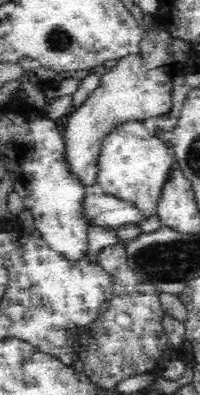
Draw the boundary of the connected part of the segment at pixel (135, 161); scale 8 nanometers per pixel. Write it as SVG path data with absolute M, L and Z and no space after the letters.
M128 118L105 137L99 155L96 181L104 193L134 202L144 214L151 216L162 199L164 187L170 183L177 161L169 141L151 127L150 121Z

